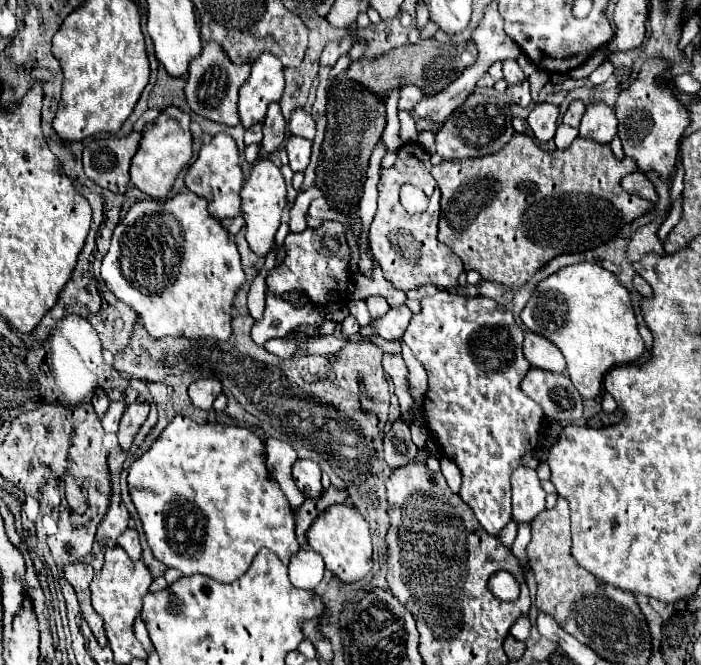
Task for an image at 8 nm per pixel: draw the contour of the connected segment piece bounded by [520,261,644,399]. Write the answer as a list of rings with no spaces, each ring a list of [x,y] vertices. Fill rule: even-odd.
[[[582,261],[576,265],[568,265],[564,269],[558,269],[556,273],[540,281],[540,285],[536,285],[536,291],[532,293],[530,301],[520,313],[520,319],[528,331],[546,337],[562,351],[568,363],[566,373],[572,379],[574,387],[580,391],[580,395],[586,399],[594,399],[600,395],[602,379],[608,369],[612,369],[618,363],[632,363],[644,353],[644,341],[636,329],[636,317],[634,317],[630,293],[627,288],[620,285],[614,273],[606,271],[596,263]]]

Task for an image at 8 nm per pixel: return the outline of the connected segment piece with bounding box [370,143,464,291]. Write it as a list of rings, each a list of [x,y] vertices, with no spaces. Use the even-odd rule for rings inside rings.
[[[406,143],[402,145],[400,155],[396,157],[396,163],[390,169],[382,171],[380,183],[378,183],[378,213],[374,215],[374,221],[370,225],[370,245],[372,245],[374,257],[378,259],[384,271],[384,277],[400,291],[410,291],[426,283],[452,289],[452,287],[458,287],[458,275],[464,271],[460,257],[456,257],[452,249],[440,245],[436,237],[438,215],[440,215],[440,189],[436,181],[432,179],[430,169],[432,169],[430,155],[418,143]],[[402,181],[408,181],[420,187],[428,195],[430,205],[424,213],[410,215],[400,205],[398,191]]]

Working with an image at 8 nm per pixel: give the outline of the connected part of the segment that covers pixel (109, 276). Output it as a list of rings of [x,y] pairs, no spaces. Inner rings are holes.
[[[182,191],[168,201],[146,199],[130,207],[114,229],[112,245],[102,259],[102,279],[120,301],[132,305],[152,337],[214,337],[226,341],[232,333],[232,301],[236,291],[244,285],[246,275],[240,267],[236,243],[228,231],[218,219],[208,215],[202,197]]]

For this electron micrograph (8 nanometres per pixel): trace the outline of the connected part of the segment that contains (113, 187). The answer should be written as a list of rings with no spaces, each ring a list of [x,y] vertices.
[[[132,131],[126,137],[94,139],[84,147],[82,153],[86,177],[112,193],[124,195],[130,183],[130,161],[138,149],[138,143],[138,131]]]

